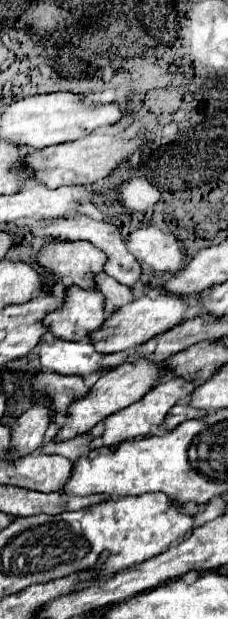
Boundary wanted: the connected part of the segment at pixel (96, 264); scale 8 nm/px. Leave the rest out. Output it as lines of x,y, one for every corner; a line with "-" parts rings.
74,242
74,244
44,244
36,254
36,262
42,272
48,274
48,288
52,296
62,298
64,288
80,286
92,288
94,274
102,272
106,256
98,252
92,244

